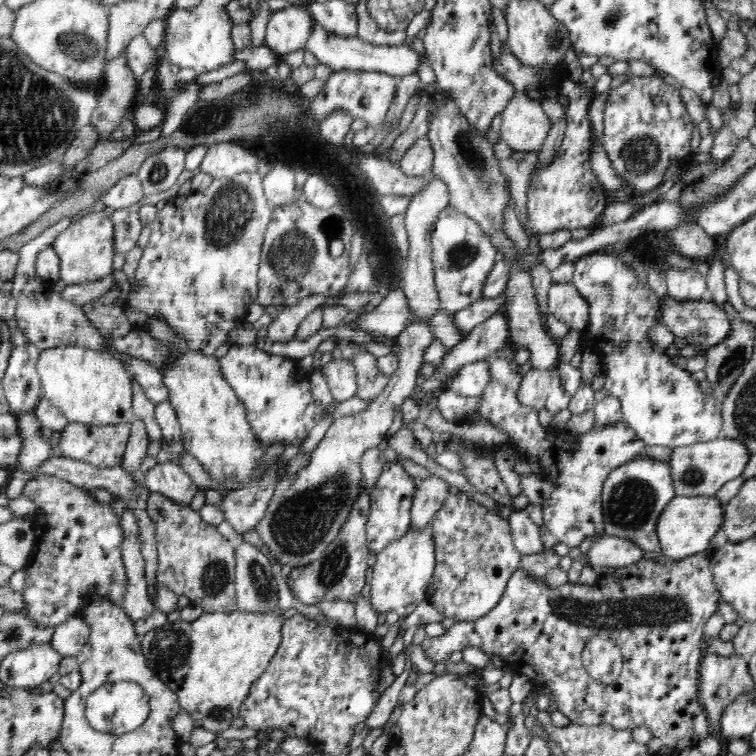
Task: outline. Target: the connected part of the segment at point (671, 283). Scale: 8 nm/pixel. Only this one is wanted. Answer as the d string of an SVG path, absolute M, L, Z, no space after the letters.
M667 267L664 282L667 295L674 300L692 302L708 298L707 277L702 277L695 269L679 270Z

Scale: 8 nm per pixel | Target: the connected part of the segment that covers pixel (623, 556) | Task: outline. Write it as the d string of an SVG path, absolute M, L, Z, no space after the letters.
M604 536L594 542L588 552L588 559L579 557L584 566L623 568L637 564L645 558L645 553L630 540Z

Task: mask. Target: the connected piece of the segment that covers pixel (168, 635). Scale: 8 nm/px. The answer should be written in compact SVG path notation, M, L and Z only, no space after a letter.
M279 607L263 613L240 611L238 608L231 613L202 613L193 622L166 622L161 627L148 631L142 637L141 650L148 667L176 693L181 710L194 718L197 727L218 733L230 728L234 719L238 718L238 710L246 700L252 682L264 673L269 661L276 655L284 621Z

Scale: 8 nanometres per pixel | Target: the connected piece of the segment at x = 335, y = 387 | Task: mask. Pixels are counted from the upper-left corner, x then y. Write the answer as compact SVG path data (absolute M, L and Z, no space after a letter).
M332 359L320 371L325 376L335 400L344 401L355 396L357 374L352 361L348 361L348 359Z

